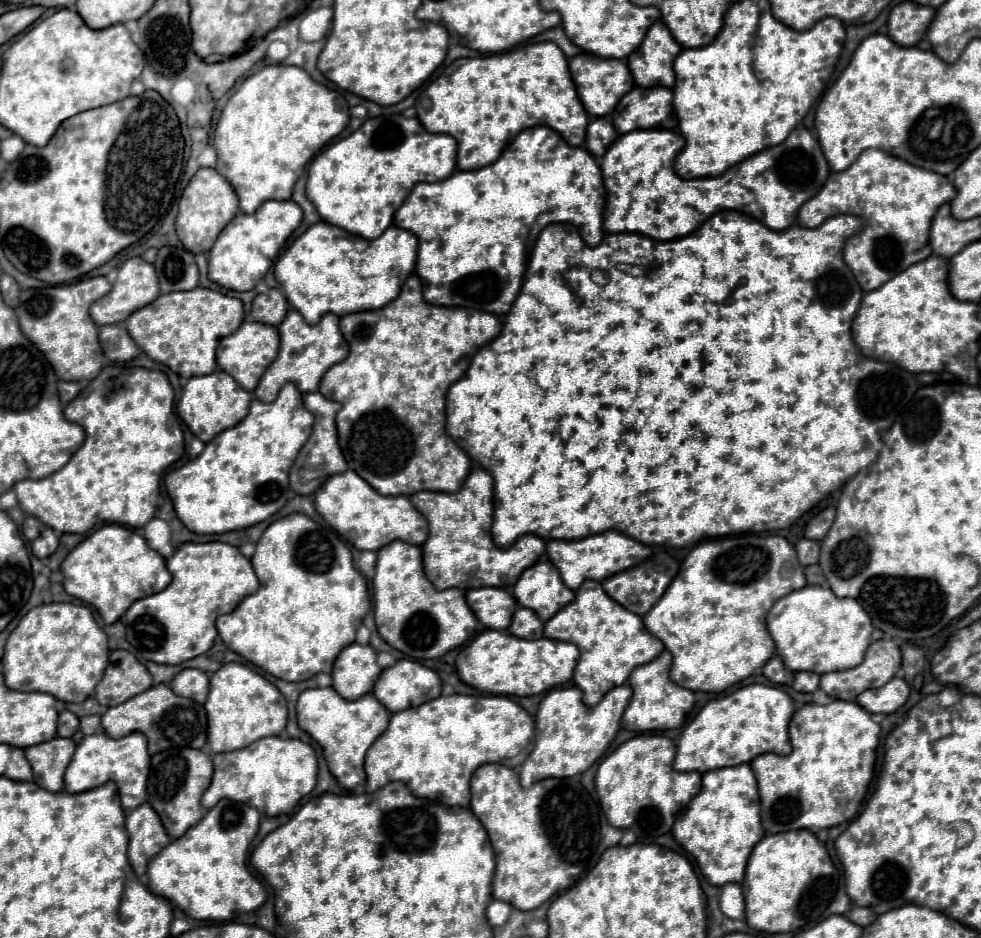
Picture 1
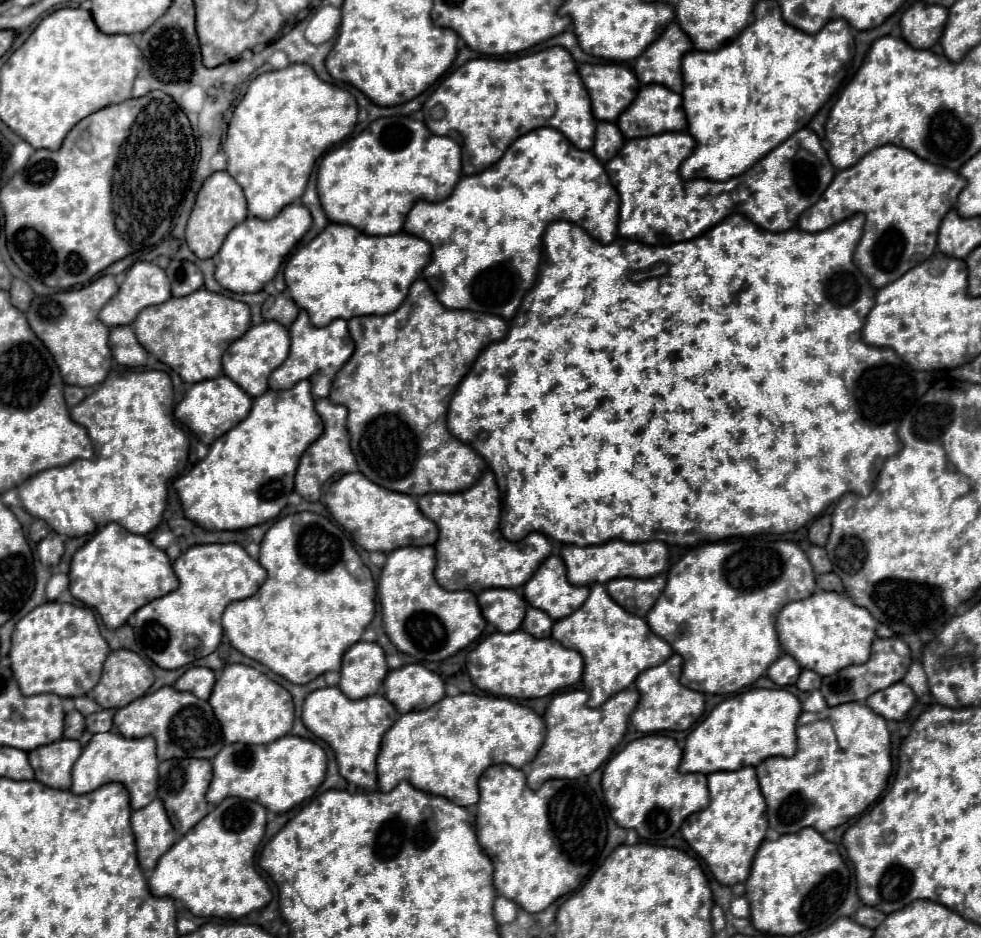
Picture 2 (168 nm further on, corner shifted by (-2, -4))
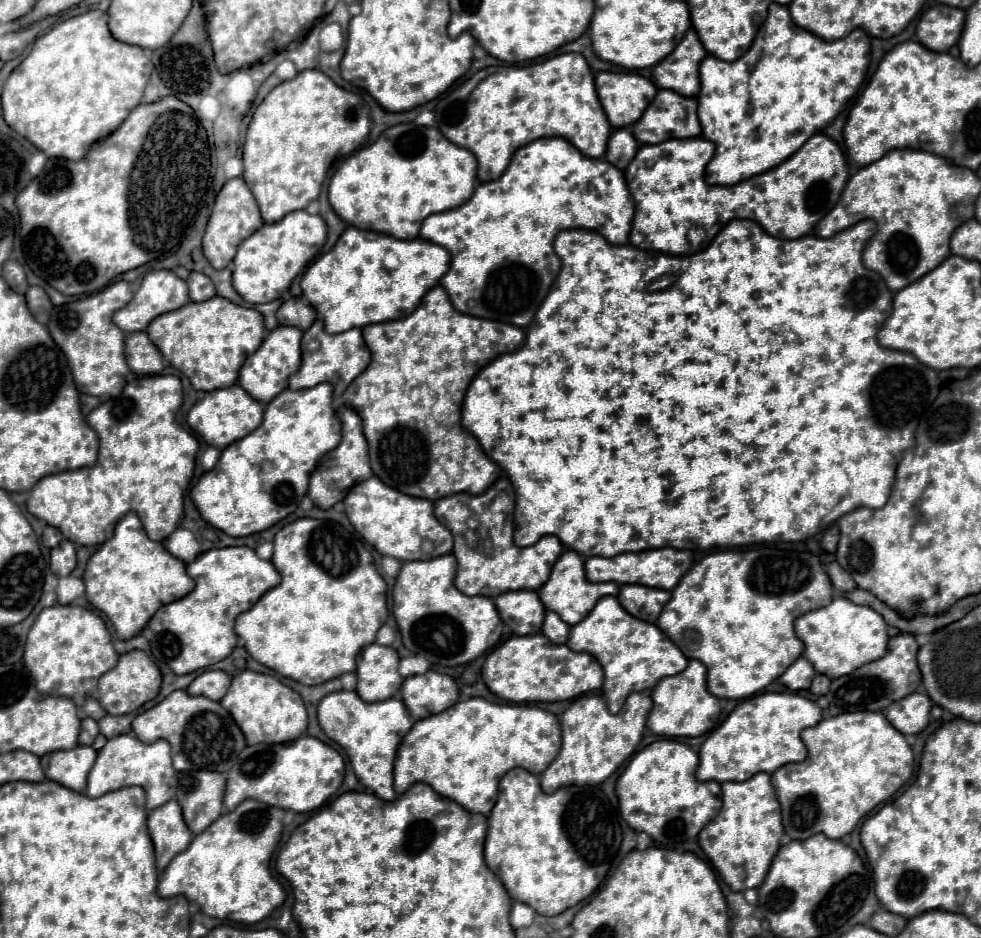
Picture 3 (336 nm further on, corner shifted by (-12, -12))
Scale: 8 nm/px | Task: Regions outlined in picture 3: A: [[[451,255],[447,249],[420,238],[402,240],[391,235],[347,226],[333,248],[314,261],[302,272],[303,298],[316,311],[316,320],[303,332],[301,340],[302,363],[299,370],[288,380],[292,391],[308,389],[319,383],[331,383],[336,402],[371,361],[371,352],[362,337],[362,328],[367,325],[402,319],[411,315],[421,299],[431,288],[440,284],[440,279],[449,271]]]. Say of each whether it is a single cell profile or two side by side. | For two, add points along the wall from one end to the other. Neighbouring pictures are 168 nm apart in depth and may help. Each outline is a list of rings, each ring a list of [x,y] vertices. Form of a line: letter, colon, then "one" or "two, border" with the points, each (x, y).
A: two, border (317, 317), (322, 321), (323, 329), (329, 333), (342, 332), (354, 327), (361, 328)

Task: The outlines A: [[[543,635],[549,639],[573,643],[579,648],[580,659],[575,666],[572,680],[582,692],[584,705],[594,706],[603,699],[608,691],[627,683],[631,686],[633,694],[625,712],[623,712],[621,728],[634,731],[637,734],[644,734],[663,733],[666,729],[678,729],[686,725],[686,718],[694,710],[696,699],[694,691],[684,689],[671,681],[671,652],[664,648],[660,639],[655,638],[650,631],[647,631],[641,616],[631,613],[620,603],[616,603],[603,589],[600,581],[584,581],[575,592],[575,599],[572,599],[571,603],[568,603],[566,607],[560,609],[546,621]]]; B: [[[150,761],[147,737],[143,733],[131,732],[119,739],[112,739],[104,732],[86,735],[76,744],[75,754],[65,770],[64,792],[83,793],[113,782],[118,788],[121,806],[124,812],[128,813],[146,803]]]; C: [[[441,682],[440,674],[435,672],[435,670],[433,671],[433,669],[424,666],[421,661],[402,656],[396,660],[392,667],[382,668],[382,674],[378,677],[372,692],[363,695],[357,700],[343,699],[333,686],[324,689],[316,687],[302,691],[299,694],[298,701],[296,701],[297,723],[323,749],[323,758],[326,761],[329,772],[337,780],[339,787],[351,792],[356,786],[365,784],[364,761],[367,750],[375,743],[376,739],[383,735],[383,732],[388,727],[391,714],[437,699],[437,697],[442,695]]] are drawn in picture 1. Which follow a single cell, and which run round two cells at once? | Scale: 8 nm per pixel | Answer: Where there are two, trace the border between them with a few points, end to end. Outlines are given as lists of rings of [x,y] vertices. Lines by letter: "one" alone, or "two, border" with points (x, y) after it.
A: two, border (664, 648), (648, 662), (639, 664), (628, 675), (627, 682)
B: one
C: two, border (372, 692), (381, 703), (391, 713)

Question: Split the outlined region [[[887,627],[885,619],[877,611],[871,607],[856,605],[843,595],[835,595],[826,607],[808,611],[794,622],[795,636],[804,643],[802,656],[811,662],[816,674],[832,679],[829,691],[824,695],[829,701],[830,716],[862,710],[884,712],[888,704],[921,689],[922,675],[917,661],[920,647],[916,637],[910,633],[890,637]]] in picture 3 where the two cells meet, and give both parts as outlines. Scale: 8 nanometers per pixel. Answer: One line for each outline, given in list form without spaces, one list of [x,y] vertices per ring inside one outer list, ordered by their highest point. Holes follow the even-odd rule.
[[[835,595],[826,607],[819,607],[800,615],[794,622],[795,636],[804,643],[802,656],[814,667],[816,674],[829,679],[850,675],[859,667],[877,661],[887,653],[890,636],[888,624],[877,611],[864,605],[856,605],[843,595]]]
[[[902,633],[896,637],[890,637],[887,653],[882,659],[866,663],[852,671],[850,675],[832,679],[829,691],[824,695],[829,701],[829,715],[837,716],[862,710],[884,712],[888,704],[921,689],[922,675],[917,661],[919,648],[913,634]]]

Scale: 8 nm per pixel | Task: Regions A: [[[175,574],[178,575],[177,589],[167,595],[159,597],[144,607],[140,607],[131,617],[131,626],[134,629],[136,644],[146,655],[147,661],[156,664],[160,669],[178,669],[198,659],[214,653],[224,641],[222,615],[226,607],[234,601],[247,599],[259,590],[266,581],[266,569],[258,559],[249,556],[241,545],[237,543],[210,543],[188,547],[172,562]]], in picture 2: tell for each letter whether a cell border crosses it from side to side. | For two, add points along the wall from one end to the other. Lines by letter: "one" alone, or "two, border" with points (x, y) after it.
A: one

